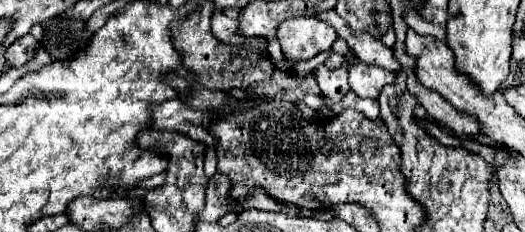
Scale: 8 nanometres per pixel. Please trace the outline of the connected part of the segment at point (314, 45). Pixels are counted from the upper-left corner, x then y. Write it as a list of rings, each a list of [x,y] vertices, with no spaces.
[[[298,16],[296,20],[286,20],[282,26],[278,26],[276,36],[284,58],[290,62],[310,60],[320,52],[328,52],[338,38],[330,24],[314,16]]]

